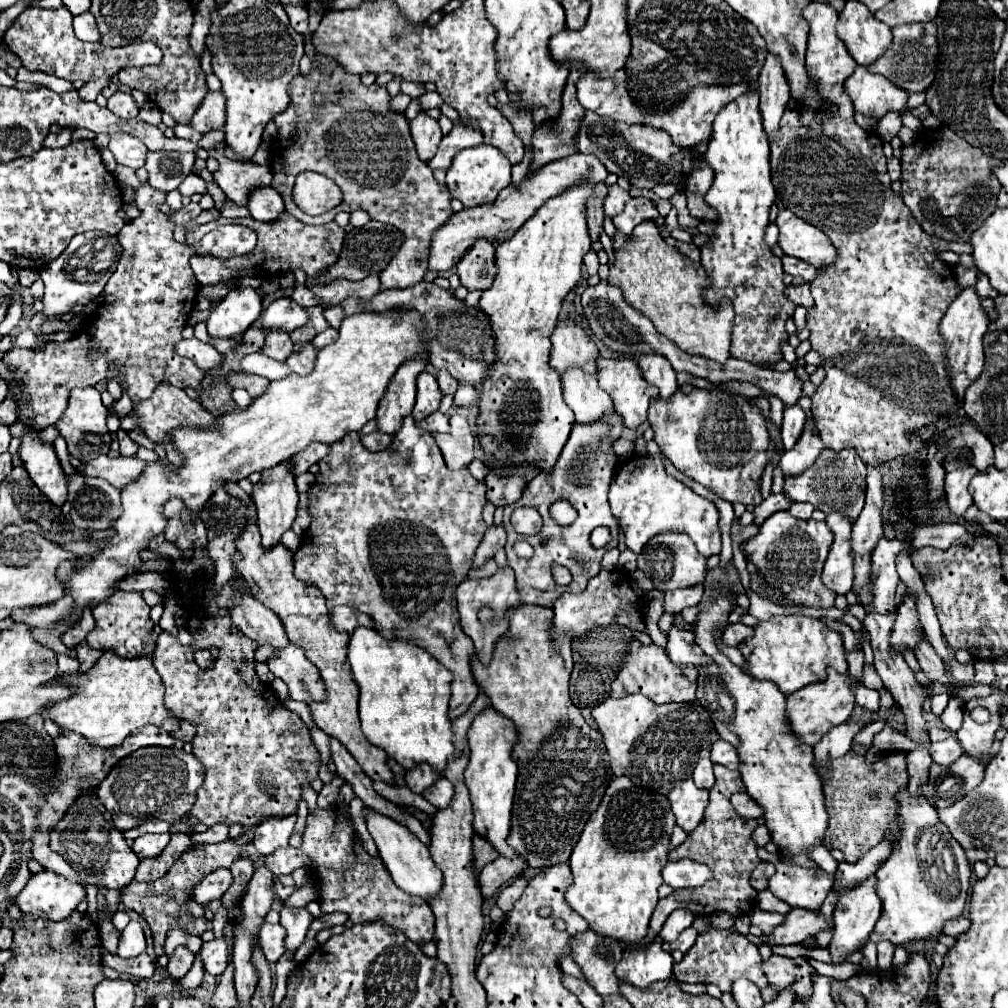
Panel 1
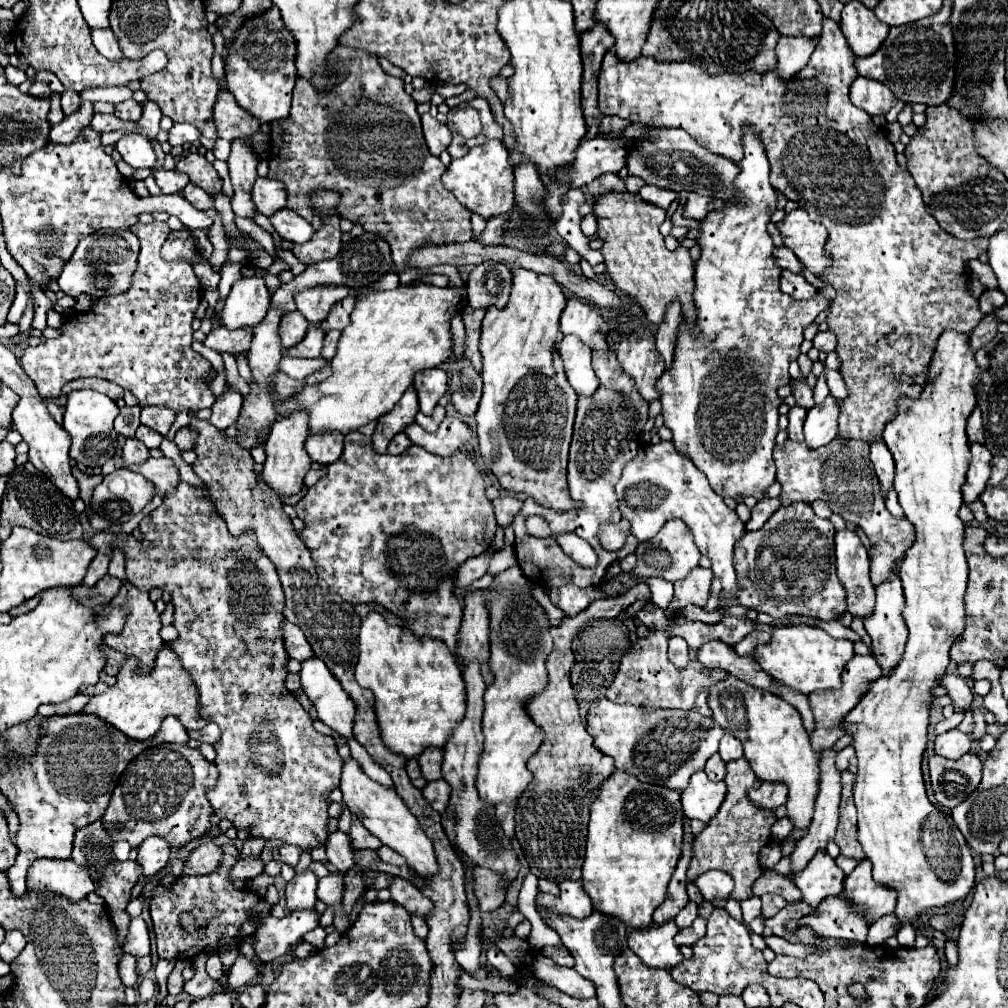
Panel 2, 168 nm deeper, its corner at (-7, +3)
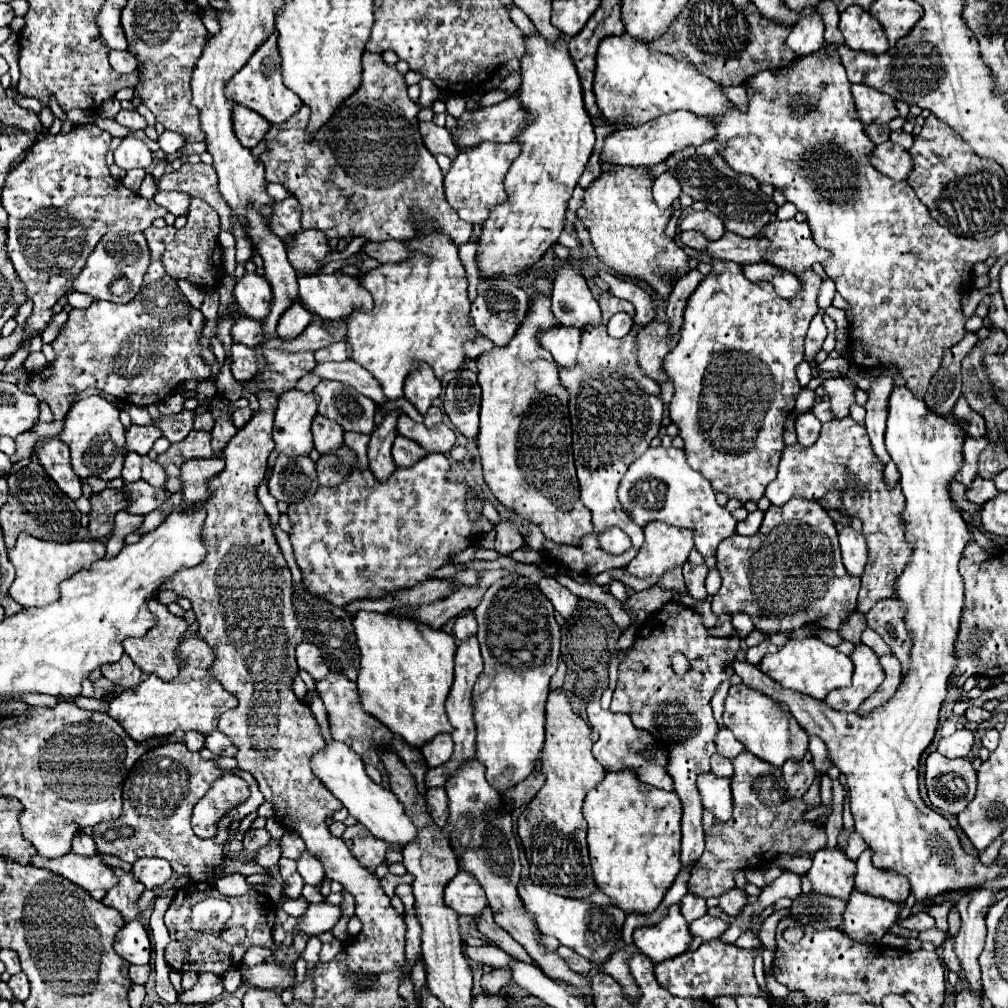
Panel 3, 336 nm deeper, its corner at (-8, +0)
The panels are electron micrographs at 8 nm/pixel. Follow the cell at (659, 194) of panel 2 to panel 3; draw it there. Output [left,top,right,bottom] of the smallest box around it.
[652,173,682,209]

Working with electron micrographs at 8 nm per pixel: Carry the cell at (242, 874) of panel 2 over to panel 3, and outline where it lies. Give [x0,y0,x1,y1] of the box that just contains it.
[256,841,282,869]

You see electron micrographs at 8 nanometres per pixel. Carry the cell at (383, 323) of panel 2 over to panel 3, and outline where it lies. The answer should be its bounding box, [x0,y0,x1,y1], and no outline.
[346,207,478,401]

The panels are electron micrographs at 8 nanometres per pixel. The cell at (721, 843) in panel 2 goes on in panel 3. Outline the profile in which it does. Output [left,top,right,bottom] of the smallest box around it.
[688,751,826,899]

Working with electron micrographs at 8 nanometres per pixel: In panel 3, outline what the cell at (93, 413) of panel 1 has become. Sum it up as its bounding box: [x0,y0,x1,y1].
[58,395,126,481]

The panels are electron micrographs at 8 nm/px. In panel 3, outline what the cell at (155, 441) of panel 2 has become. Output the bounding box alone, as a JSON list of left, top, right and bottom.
[126,425,162,455]

